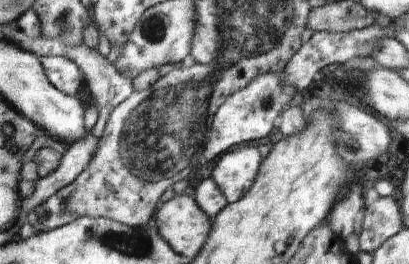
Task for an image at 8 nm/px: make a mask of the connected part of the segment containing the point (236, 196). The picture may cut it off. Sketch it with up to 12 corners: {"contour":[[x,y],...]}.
{"contour":[[254,145],[221,157],[211,177],[228,204],[252,188],[262,155]]}

